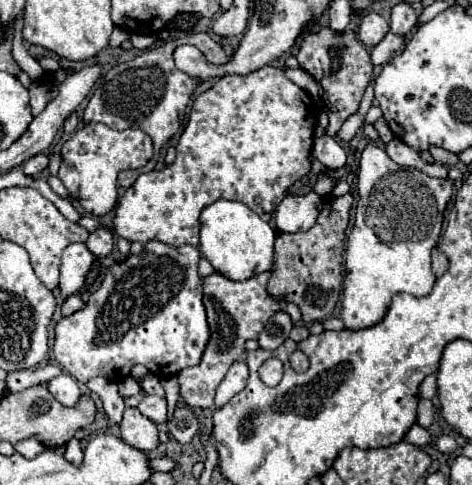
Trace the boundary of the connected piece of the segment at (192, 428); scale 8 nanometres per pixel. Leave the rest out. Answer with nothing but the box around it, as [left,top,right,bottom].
[168,406,198,444]

